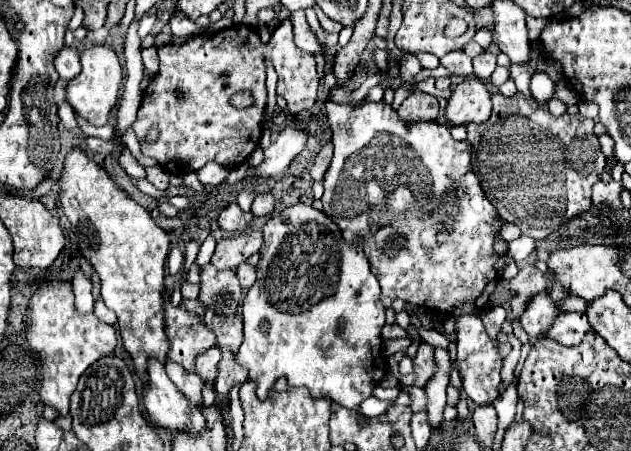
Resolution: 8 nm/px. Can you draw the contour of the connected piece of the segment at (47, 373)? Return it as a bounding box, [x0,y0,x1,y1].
[27,284,115,416]

